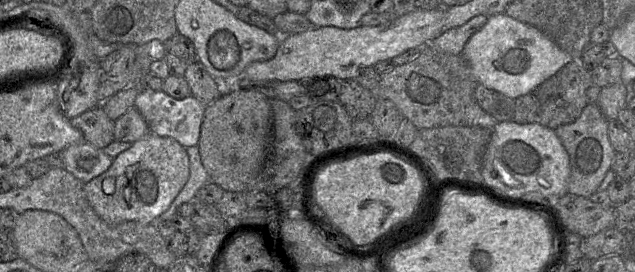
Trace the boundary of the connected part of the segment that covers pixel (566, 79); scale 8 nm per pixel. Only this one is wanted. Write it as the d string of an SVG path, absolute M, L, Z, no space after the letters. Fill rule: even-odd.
M573 60L528 93L515 98L512 121L519 124L536 123L554 130L572 123L588 104L587 90L591 85L591 74L580 60Z

